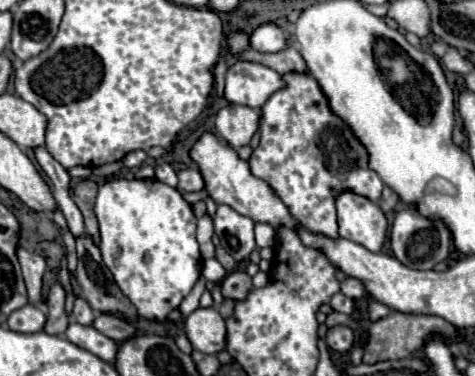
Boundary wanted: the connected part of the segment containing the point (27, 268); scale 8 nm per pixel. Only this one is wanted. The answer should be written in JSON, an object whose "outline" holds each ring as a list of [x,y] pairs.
{"outline":[[[18,248],[18,260],[22,266],[22,276],[28,288],[28,300],[32,304],[40,304],[42,302],[42,274],[46,270],[46,262],[42,256],[26,252],[24,248]]]}

